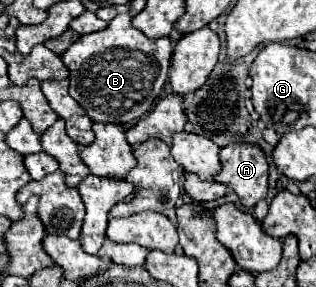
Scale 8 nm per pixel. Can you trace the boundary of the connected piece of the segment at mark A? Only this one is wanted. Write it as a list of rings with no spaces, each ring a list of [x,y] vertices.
[[[227,145],[219,151],[221,171],[213,181],[229,185],[245,207],[253,207],[267,195],[267,159],[257,145]]]

